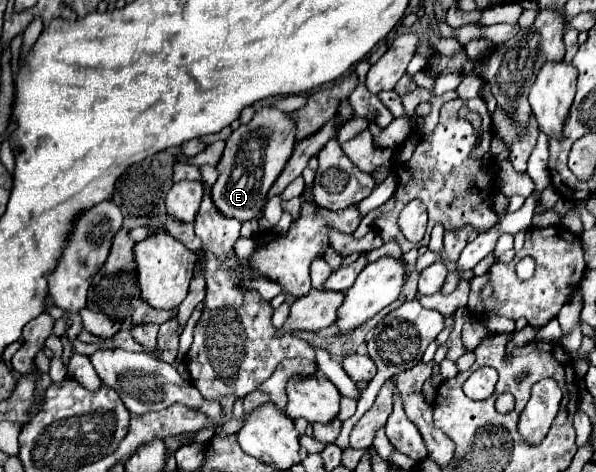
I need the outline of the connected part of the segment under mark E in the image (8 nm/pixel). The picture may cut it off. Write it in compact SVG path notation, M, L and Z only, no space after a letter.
M267 106L259 108L249 124L233 130L217 164L219 178L211 186L211 200L225 218L251 220L261 216L273 182L279 178L287 160L291 158L291 150L295 144L293 136L295 124L285 116L285 112Z

